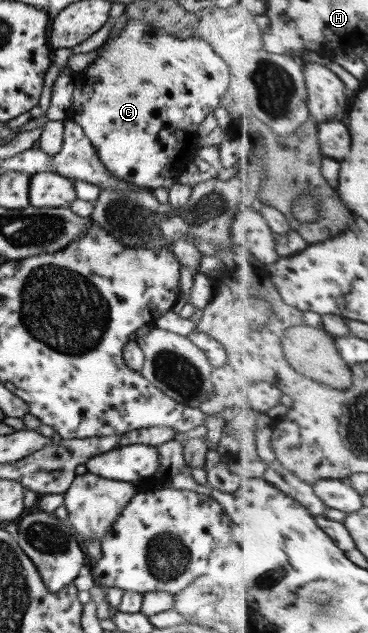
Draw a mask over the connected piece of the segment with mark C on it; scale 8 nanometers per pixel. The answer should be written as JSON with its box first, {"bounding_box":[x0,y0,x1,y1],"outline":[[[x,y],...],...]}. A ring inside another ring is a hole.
{"bounding_box":[68,19,228,189],"outline":[[[127,19],[121,31],[109,37],[98,50],[95,59],[89,63],[82,71],[83,82],[80,86],[75,86],[72,90],[71,106],[69,107],[68,116],[71,120],[75,121],[79,128],[83,129],[83,135],[87,137],[89,143],[93,147],[99,161],[103,163],[103,167],[123,181],[133,183],[137,187],[154,189],[154,188],[169,188],[173,184],[177,183],[177,178],[187,168],[187,164],[192,162],[193,152],[197,150],[198,146],[198,136],[197,128],[203,120],[206,114],[212,112],[222,100],[226,99],[226,88],[228,87],[228,66],[220,58],[215,51],[211,50],[211,47],[200,39],[199,37],[190,36],[185,39],[180,39],[175,37],[175,35],[169,35],[163,31],[151,27],[147,21],[141,21],[139,19]]]}

